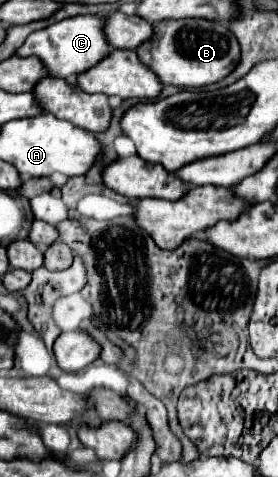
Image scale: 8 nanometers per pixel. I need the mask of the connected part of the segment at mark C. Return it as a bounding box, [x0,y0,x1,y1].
[17,16,111,78]

